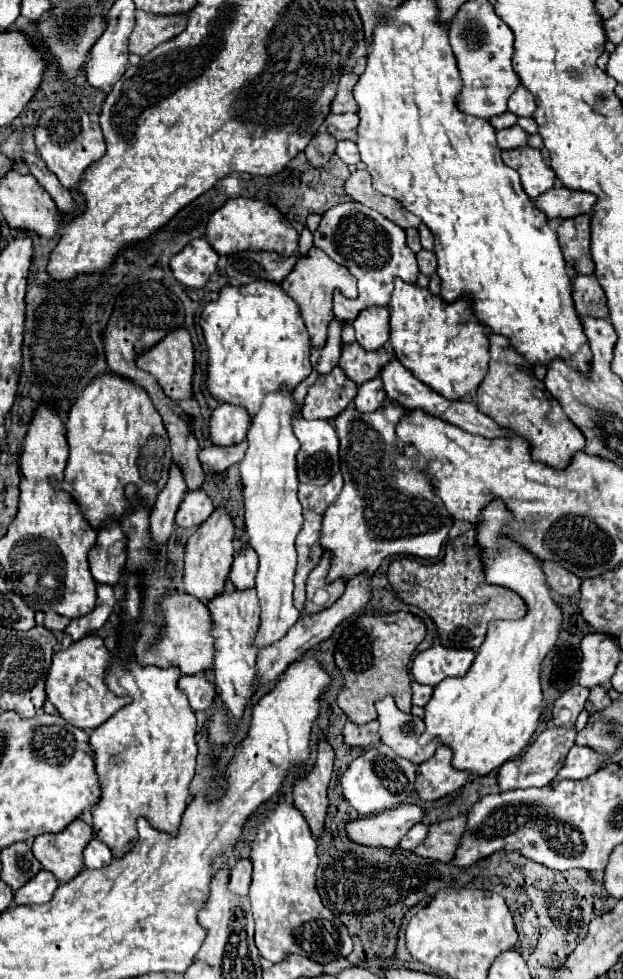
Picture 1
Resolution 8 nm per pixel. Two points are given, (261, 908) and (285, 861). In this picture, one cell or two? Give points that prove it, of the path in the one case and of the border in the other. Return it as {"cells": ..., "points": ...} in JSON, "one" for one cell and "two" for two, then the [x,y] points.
{"cells":"one","points":[[269,883]]}

